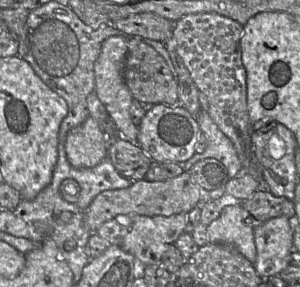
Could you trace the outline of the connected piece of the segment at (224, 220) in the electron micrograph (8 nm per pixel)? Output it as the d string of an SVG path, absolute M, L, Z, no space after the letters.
M242 203L222 208L218 218L207 225L207 237L209 243L234 246L251 263L255 263L254 226Z

